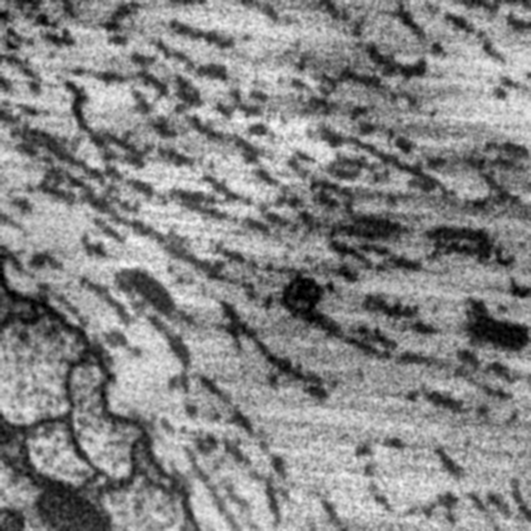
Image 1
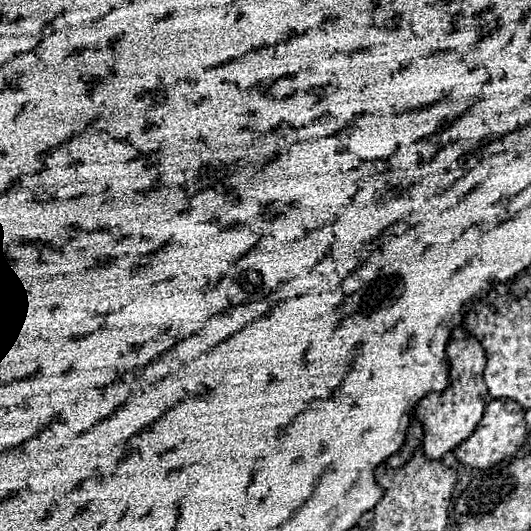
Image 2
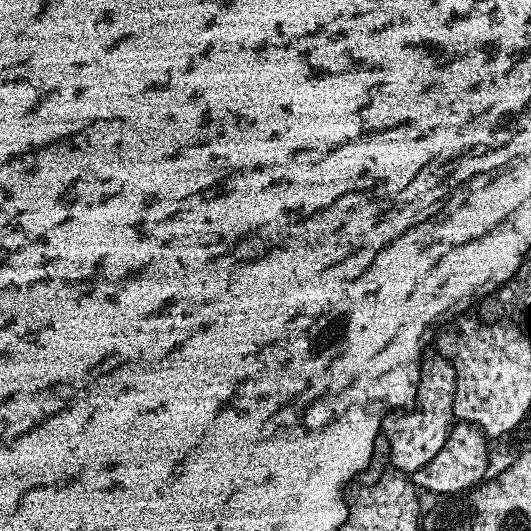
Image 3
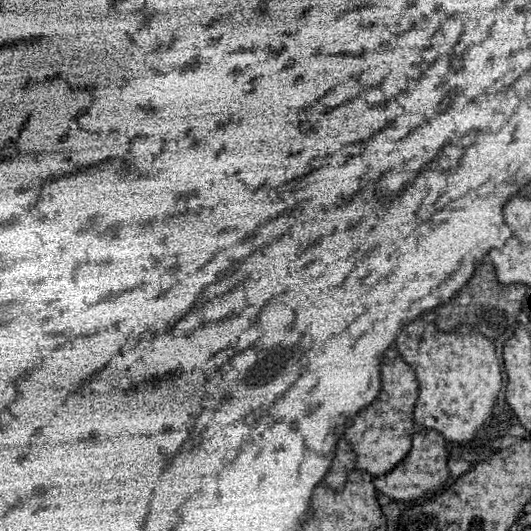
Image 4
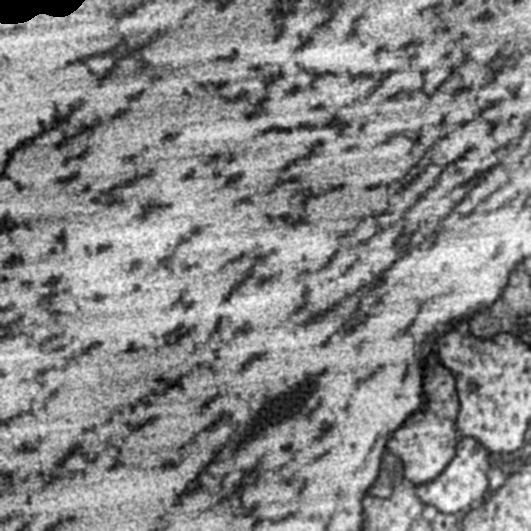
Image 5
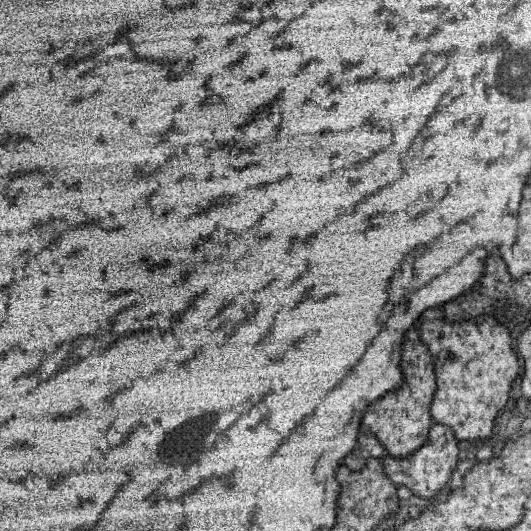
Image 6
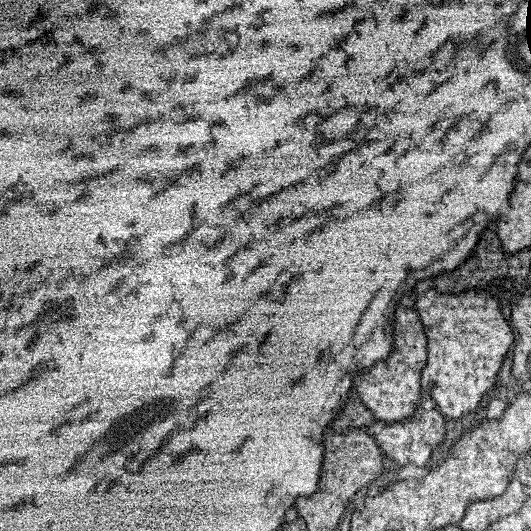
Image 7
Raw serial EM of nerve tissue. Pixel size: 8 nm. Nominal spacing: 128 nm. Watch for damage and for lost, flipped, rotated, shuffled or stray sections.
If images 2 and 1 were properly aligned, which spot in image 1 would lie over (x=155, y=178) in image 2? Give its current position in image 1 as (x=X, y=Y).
(x=393, y=187)

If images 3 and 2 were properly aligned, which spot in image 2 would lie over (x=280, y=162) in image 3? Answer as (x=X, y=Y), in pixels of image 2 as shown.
(x=297, y=147)

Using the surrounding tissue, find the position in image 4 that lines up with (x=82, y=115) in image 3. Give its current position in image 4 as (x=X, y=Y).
(x=45, y=126)

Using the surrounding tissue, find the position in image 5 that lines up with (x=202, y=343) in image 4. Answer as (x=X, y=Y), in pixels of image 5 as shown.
(x=247, y=360)

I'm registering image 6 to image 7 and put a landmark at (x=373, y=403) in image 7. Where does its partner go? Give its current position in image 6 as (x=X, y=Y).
(x=379, y=434)

